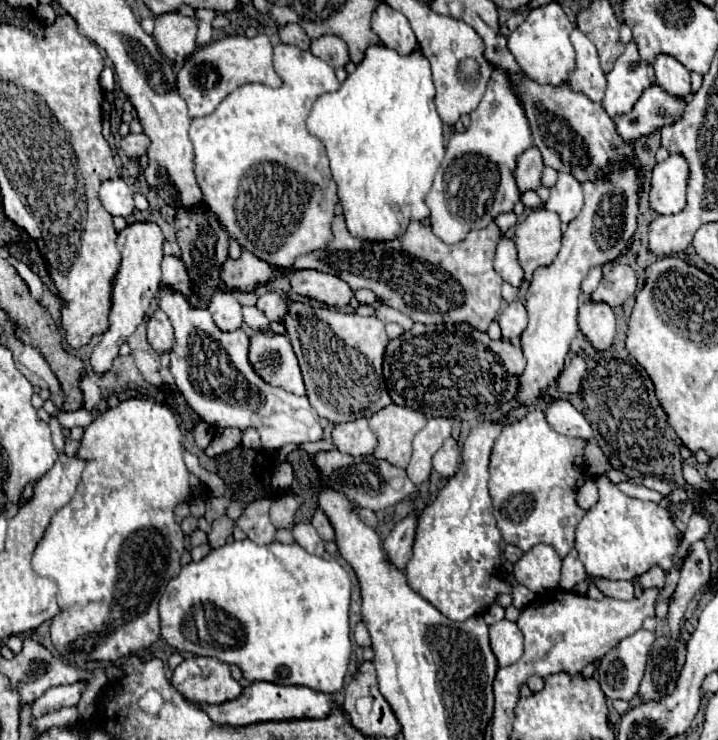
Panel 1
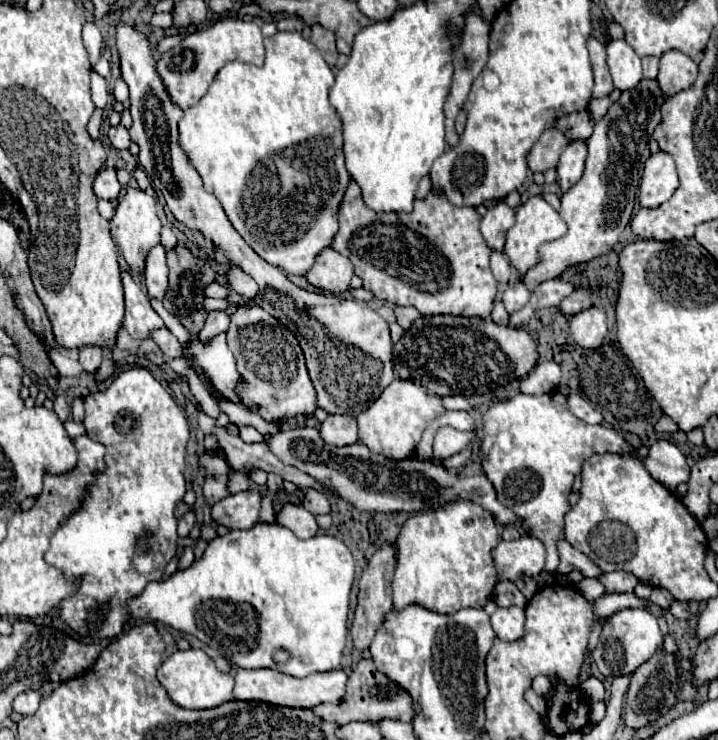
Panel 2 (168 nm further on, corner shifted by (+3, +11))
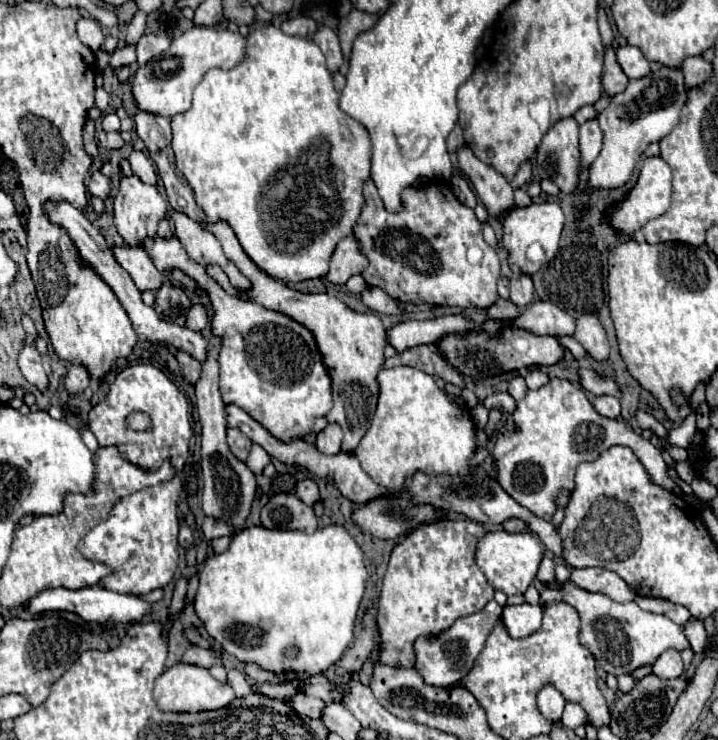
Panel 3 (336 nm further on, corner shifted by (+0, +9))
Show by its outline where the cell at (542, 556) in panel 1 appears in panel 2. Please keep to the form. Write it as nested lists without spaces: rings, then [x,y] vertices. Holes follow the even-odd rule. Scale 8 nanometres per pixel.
[[[524,535],[516,541],[500,541],[492,549],[496,573],[508,581],[520,575],[538,575],[544,569],[546,549],[538,537]]]

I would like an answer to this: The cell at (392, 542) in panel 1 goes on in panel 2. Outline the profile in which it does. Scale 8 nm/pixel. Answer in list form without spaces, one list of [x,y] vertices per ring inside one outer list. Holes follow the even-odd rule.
[[[382,545],[370,559],[368,567],[364,569],[360,577],[360,593],[358,593],[358,607],[354,615],[354,623],[350,629],[352,643],[358,651],[364,651],[370,647],[376,631],[384,623],[384,615],[392,609],[392,575],[394,575],[394,565],[396,565],[396,551],[394,545]]]

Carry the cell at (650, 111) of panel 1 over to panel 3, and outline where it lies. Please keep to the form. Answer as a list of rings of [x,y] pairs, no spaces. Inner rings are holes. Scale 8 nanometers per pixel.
[[[585,105],[585,107],[581,107],[573,117],[575,117],[575,121],[577,121],[579,125],[583,125],[585,121],[595,119],[595,117],[597,117],[597,111],[595,111],[595,107],[593,107],[593,105]]]

